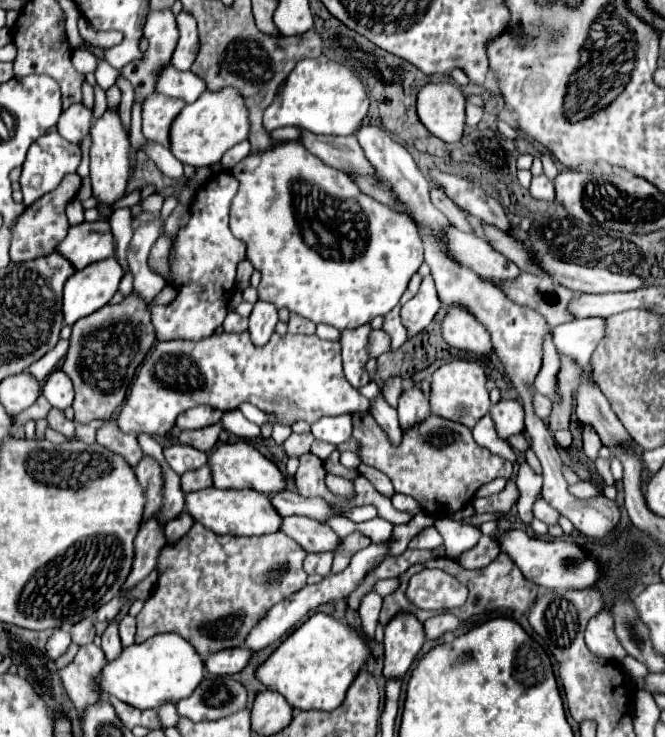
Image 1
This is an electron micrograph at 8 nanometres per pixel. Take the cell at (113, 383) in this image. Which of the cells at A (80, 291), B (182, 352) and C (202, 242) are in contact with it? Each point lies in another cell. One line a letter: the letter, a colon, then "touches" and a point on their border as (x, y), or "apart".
A: touches (90, 314)
B: touches (134, 378)
C: touches (150, 321)

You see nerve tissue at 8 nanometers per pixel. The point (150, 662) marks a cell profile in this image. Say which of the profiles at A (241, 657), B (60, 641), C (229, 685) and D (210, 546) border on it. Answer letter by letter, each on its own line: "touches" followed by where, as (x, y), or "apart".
A: touches (205, 665)
B: apart
C: touches (193, 691)
D: touches (177, 634)

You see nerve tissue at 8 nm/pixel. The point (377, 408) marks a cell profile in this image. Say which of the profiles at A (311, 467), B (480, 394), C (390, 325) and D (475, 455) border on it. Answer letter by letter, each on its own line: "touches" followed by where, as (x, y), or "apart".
A: apart
B: apart
C: apart
D: touches (384, 432)

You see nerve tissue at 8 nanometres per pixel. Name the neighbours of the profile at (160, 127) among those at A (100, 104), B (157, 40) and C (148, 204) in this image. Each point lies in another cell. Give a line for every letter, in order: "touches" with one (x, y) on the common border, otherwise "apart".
A: apart
B: touches (149, 97)
C: apart

